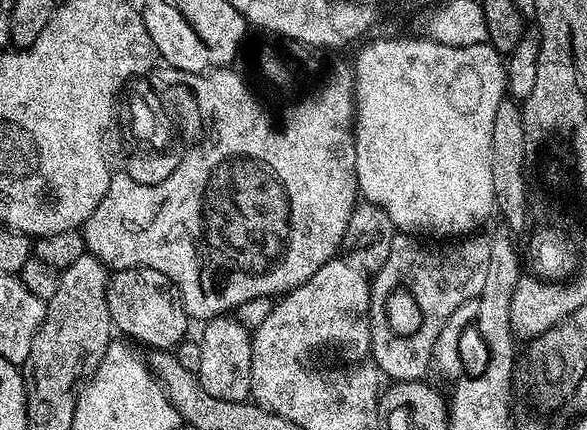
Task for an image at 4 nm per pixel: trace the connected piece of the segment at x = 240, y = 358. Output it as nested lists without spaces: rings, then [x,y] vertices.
[[[235,316],[209,318],[202,323],[202,326],[203,335],[198,335],[197,338],[201,348],[201,368],[198,372],[201,388],[209,392],[209,396],[217,396],[217,400],[248,401],[251,397],[251,369],[253,368],[252,331],[240,324],[238,317]]]

